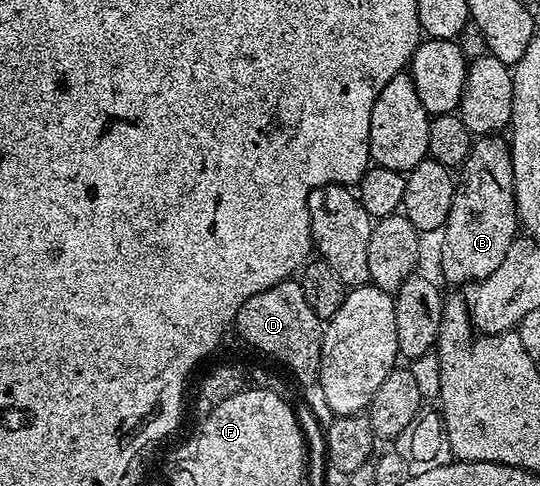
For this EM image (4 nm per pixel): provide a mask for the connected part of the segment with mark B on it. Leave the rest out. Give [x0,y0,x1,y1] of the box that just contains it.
[440,134,518,285]

